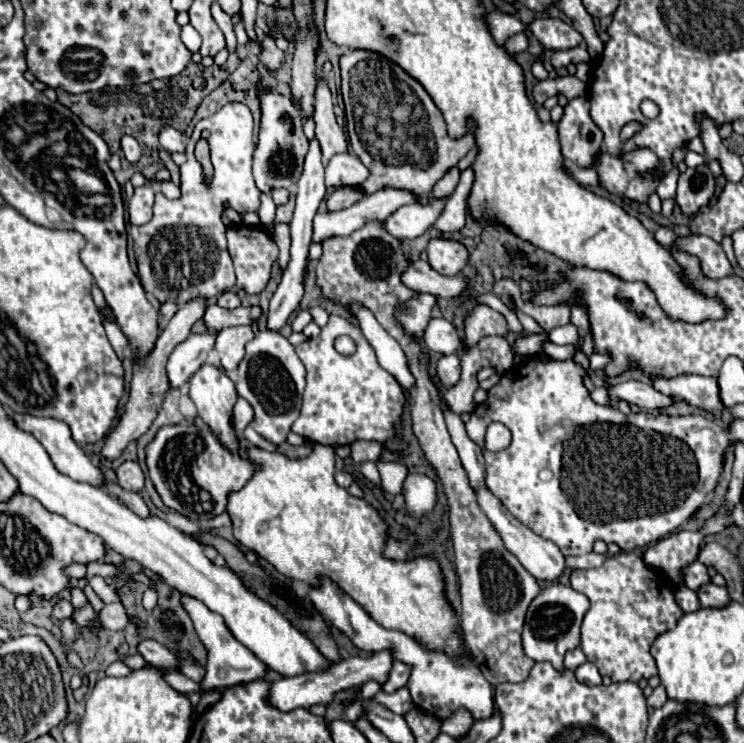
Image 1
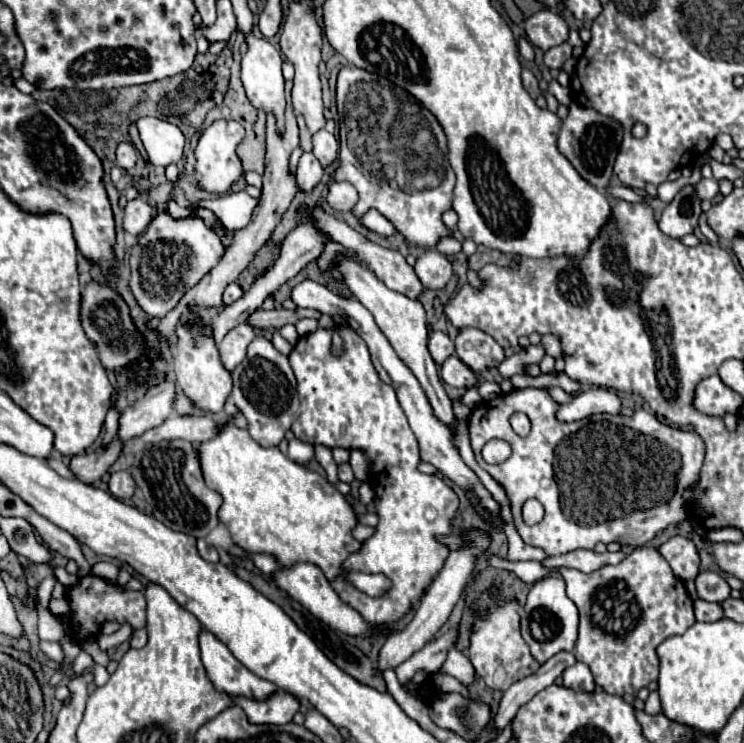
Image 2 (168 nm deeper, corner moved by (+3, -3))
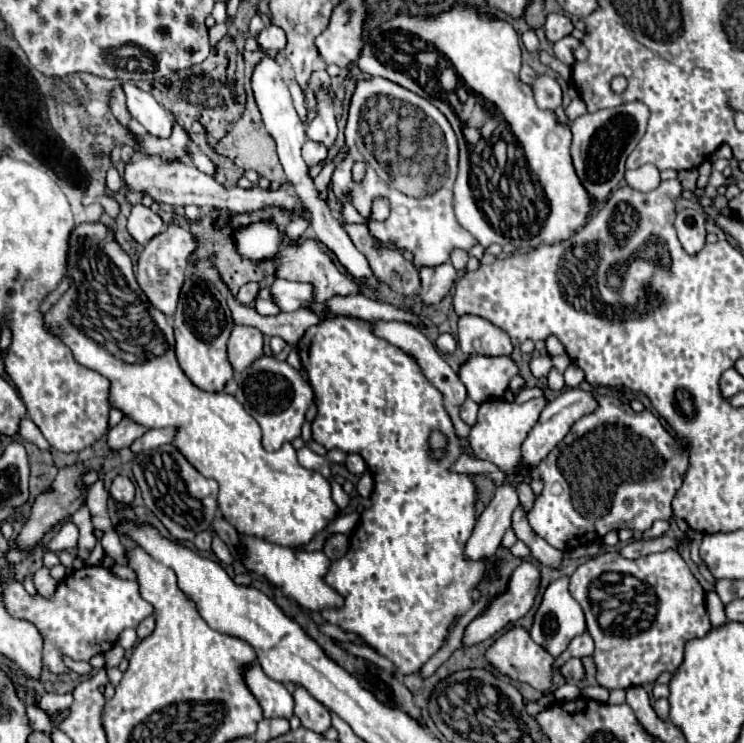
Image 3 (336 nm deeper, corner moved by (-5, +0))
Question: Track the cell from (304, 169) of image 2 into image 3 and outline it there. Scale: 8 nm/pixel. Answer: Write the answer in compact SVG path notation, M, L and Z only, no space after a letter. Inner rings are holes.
M310 139L302 147L302 157L304 157L306 165L320 163L322 159L326 159L326 153L328 153L328 149L326 149L324 143L316 143L316 141L310 141Z

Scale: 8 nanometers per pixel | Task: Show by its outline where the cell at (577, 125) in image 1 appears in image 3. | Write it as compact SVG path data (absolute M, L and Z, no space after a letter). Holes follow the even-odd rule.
M630 101L620 107L602 109L596 113L580 115L570 123L572 131L572 165L584 189L588 191L592 205L598 207L608 199L614 187L624 179L624 161L634 151L646 131L650 111L640 101Z

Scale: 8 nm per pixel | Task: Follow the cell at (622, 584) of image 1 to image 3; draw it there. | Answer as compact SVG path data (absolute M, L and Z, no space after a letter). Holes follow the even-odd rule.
M676 549L652 553L638 559L624 559L618 551L610 551L582 563L570 577L570 593L580 603L588 633L596 641L594 661L598 663L596 681L606 689L626 689L656 681L664 671L676 671L684 661L684 645L690 639L704 637L712 627L706 613L706 593L698 579L690 573L688 565ZM604 573L632 575L636 579L600 579Z

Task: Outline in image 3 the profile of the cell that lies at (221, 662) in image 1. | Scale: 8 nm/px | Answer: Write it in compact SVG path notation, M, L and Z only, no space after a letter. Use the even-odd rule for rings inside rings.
M252 665L246 671L244 679L246 679L250 691L254 693L254 697L258 699L266 719L274 719L274 717L290 719L292 717L292 711L294 711L292 695L286 691L286 687L282 683L264 675L260 665Z

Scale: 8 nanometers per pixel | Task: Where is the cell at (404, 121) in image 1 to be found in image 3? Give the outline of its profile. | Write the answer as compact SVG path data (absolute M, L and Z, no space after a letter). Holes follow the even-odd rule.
M382 77L360 81L354 91L350 113L348 113L346 145L350 147L350 155L336 167L332 175L332 189L338 199L348 197L350 203L358 209L358 213L368 219L366 225L374 239L378 239L384 245L396 245L398 249L410 251L414 255L416 269L448 263L450 253L456 247L472 249L478 243L454 217L452 187L458 173L458 143L448 119L430 101ZM356 161L364 161L368 167L366 179L360 185L356 185L350 177L350 169ZM376 197L384 197L390 203L390 215L386 221L370 219L372 201Z

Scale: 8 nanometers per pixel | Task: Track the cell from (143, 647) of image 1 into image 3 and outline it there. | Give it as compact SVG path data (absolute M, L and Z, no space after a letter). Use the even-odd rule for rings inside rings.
M148 615L140 625L138 625L138 629L136 629L136 633L138 633L138 639L144 639L144 637L148 637L152 631L154 631L154 627L156 627L156 621L154 621L154 615Z

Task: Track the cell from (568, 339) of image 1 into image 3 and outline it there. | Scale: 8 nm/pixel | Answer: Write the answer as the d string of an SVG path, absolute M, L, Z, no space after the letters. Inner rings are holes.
M536 355L536 357L532 357L532 361L530 361L530 369L532 369L532 375L534 375L536 379L548 377L548 373L550 373L550 369L552 369L552 361L550 361L548 355Z

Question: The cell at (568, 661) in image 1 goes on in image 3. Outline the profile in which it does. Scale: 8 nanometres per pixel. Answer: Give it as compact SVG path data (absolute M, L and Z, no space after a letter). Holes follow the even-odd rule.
M582 633L578 637L572 639L572 643L568 645L568 649L556 659L556 671L562 663L566 663L566 659L572 659L572 657L584 657L584 655L592 655L594 653L594 641L588 633Z

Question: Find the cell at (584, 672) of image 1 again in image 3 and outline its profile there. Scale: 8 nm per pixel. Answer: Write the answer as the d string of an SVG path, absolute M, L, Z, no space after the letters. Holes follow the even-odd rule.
M568 659L562 667L560 667L560 675L566 679L582 679L586 675L582 661L580 659Z

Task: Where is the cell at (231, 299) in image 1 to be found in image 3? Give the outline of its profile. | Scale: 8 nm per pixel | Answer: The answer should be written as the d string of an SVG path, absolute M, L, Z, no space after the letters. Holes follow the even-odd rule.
M248 283L248 285L244 285L244 287L240 289L240 293L238 293L238 301L244 303L244 305L252 303L252 301L256 299L256 295L258 295L258 289L260 289L258 283Z

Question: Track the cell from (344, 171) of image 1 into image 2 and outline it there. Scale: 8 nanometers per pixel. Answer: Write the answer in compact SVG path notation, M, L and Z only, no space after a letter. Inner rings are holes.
M320 130L318 134L314 134L314 150L312 152L324 168L332 168L338 162L338 140L334 138L334 134Z

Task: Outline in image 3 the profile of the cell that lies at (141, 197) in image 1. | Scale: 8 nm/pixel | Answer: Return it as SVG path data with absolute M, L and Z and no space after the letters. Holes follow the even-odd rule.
M134 205L130 211L126 229L134 237L136 243L144 245L146 241L150 241L158 233L162 233L166 229L166 225L160 219L160 215L156 215L152 209L148 209L144 205Z

